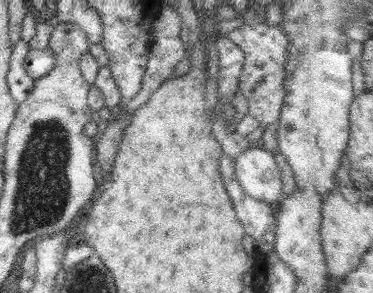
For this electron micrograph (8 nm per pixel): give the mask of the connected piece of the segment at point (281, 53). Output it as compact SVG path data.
M266 22L248 24L232 30L229 37L234 44L244 51L244 64L238 81L237 93L246 98L249 115L259 120L262 126L276 124L279 121L280 109L283 105L286 90L283 87L285 77L284 65L287 61L288 39L278 23L270 25Z

